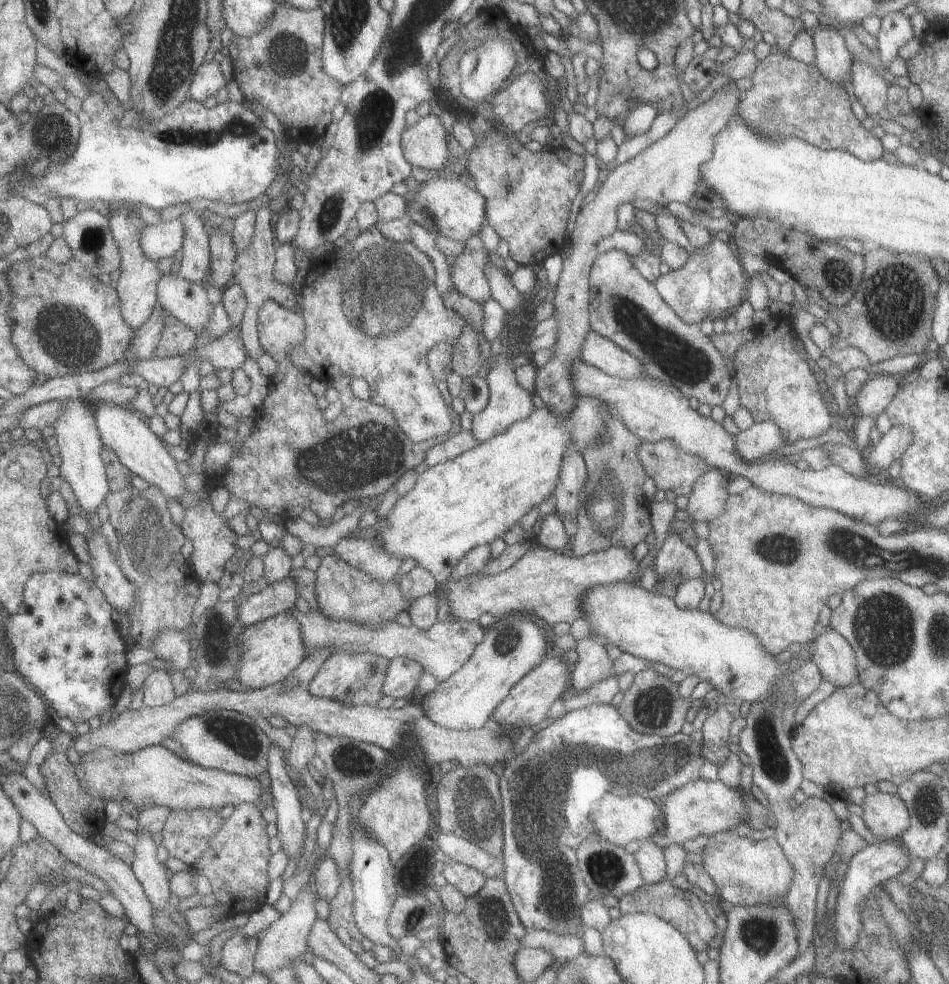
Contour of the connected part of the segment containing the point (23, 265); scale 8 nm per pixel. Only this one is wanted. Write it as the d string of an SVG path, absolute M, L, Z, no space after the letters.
M43 254L11 263L6 274L13 288L13 341L30 368L53 379L99 371L112 367L125 358L127 350L133 344L136 331L125 319L122 297L114 284L104 284L81 260L74 257L60 264Z

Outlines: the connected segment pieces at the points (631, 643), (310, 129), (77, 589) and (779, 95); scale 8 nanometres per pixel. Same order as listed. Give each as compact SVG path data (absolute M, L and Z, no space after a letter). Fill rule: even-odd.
M639 581L590 587L581 596L580 617L590 625L592 638L604 646L612 644L623 653L665 664L686 675L699 676L701 681L710 681L720 694L726 694L726 702L751 704L756 699L769 697L771 688L778 687L785 692L786 709L794 700L800 700L801 704L823 681L813 661L804 663L794 672L786 669L784 680L784 664L778 664L775 656L766 652L755 634L728 627L709 611L678 608L673 598L643 589Z
M286 2L279 5L269 27L264 32L247 37L234 34L230 45L234 80L238 81L250 102L261 104L277 114L284 122L288 141L316 143L323 138L328 126L335 120L335 109L341 102L347 86L325 71L323 55L327 33L327 14L322 6L314 10L299 9Z
M60 571L37 572L25 587L23 607L17 615L8 615L5 627L13 644L13 666L38 689L57 710L57 715L74 722L89 722L102 712L114 709L128 680L124 678L128 664L128 644L124 636L118 636L115 608L97 582L88 580L80 573ZM118 674L118 698L114 692Z
M778 51L776 54L770 53L759 61L751 74L751 80L752 87L743 92L736 112L749 127L754 128L754 124L762 120L762 116L772 114L772 126L780 124L780 130L786 134L786 137L796 137L823 149L840 149L863 161L882 158L885 151L882 142L861 125L860 120L852 111L846 89L839 82L829 81L815 64L809 65L794 60L788 54L783 55Z

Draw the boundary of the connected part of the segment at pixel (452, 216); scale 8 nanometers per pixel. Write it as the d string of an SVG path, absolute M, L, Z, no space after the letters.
M452 174L444 178L434 177L422 184L422 188L415 194L415 197L407 203L409 220L423 225L433 234L437 232L439 236L464 243L472 235L478 234L481 222L485 218L488 201L477 189L470 189L464 181Z

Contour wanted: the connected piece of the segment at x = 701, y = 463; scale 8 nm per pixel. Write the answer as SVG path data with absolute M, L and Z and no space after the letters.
M670 440L642 441L637 448L637 457L647 476L654 480L658 491L672 491L677 496L688 497L698 477L712 468L702 457L684 452L674 441Z

